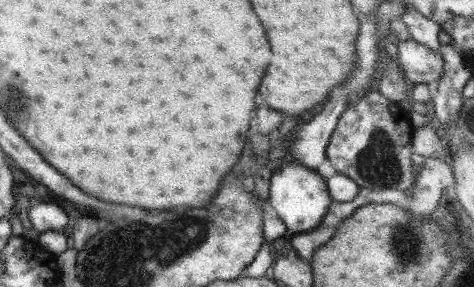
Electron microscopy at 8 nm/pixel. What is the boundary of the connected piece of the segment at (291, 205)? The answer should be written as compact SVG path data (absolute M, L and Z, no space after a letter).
M292 162L279 166L278 170L272 173L267 201L268 205L277 211L287 230L298 234L308 233L319 227L333 199L329 196L327 183L318 171Z

